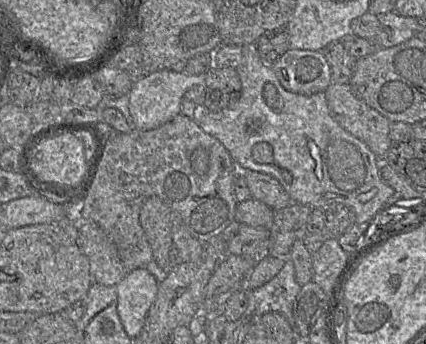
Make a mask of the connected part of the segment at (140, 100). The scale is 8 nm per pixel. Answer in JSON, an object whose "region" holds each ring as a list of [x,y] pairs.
{"region":[[[160,70],[147,76],[136,78],[128,93],[129,111],[134,127],[140,131],[156,129],[180,114],[184,94],[192,86],[204,86],[205,75],[187,75],[184,72]]]}

